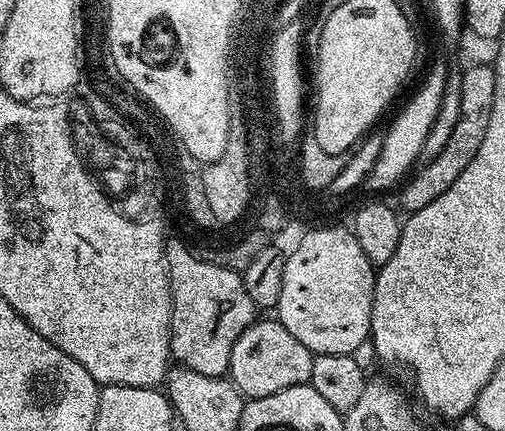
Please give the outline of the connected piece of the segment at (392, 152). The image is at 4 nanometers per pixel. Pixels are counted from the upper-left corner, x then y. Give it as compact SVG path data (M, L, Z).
M441 59L435 60L417 91L407 103L402 104L397 124L393 127L392 133L389 134L388 144L382 147L379 164L371 172L371 180L364 186L368 192L391 188L414 168L413 163L418 162L423 143L426 142L427 134L438 117L439 107L442 106L442 99L448 82L449 75L447 75L446 63Z

